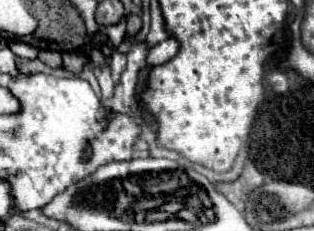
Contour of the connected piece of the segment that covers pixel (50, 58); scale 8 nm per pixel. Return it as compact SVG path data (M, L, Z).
M40 51L38 59L50 67L62 67L62 55L58 51Z

